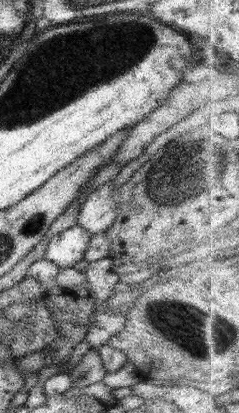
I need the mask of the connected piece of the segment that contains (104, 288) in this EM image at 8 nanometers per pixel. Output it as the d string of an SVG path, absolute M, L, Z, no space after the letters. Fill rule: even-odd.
M106 256L93 261L86 270L82 271L90 285L90 294L95 301L94 310L101 308L101 303L114 294L112 287L114 283L119 282L119 275L113 271L112 266L112 260Z

